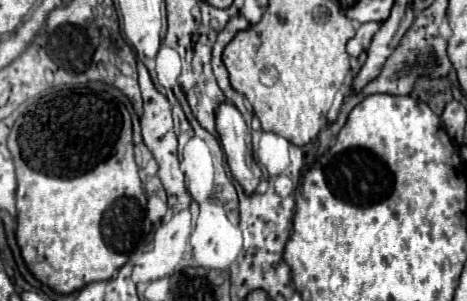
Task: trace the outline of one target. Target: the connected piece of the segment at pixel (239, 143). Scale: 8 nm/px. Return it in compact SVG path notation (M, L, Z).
M224 102L216 112L216 130L220 134L220 144L226 152L230 172L234 180L244 188L248 196L258 192L262 182L262 170L252 156L252 136L238 108Z

